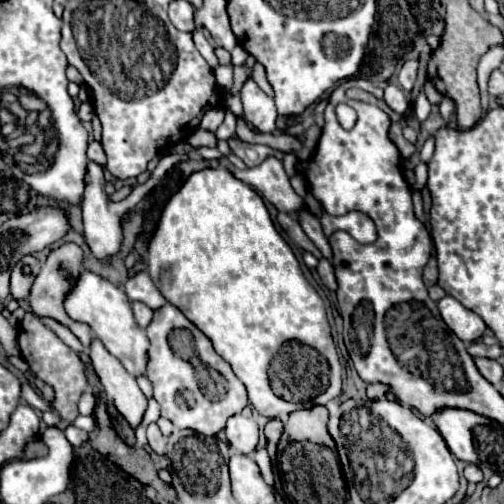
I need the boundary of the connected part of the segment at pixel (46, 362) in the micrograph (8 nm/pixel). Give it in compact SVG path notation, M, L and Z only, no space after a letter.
M26 312L22 324L20 324L20 352L22 358L30 364L32 372L36 374L36 378L48 382L54 392L56 392L56 400L54 400L54 408L60 412L60 416L66 422L74 422L78 418L78 400L82 396L82 392L86 390L86 370L84 364L80 360L80 356L68 348L50 328L46 328L40 318L32 312Z

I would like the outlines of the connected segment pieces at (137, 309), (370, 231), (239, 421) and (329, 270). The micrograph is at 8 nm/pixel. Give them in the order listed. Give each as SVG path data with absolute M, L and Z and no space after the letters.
M132 302L132 310L134 310L134 318L136 318L138 326L140 326L140 328L146 328L146 326L150 324L150 320L152 320L154 310L148 308L148 306L142 304L142 302Z
M322 211L320 222L325 235L330 236L336 230L344 230L351 234L356 240L370 244L376 240L376 226L374 222L362 212L352 211L344 216L328 216L328 213Z
M236 414L226 424L226 438L230 446L242 454L252 454L258 446L258 424L252 418Z
M322 258L320 260L320 264L318 264L318 274L320 274L320 280L330 288L330 290L336 290L338 286L336 286L336 278L334 278L334 268L332 268L332 264L326 260L326 258Z

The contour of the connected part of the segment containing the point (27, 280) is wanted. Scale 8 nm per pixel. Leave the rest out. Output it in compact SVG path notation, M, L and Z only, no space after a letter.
M34 256L22 258L12 270L10 294L16 300L26 300L26 294L30 294L30 286L34 282L34 278L38 276L38 272L40 272L40 262Z

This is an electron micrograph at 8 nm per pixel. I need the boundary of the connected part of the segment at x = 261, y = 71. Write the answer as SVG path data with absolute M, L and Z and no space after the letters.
M256 63L253 72L252 72L252 78L253 80L256 80L256 84L268 95L273 97L274 91L272 90L272 87L270 86L270 83L267 80L266 77L266 71L265 68L260 64Z

